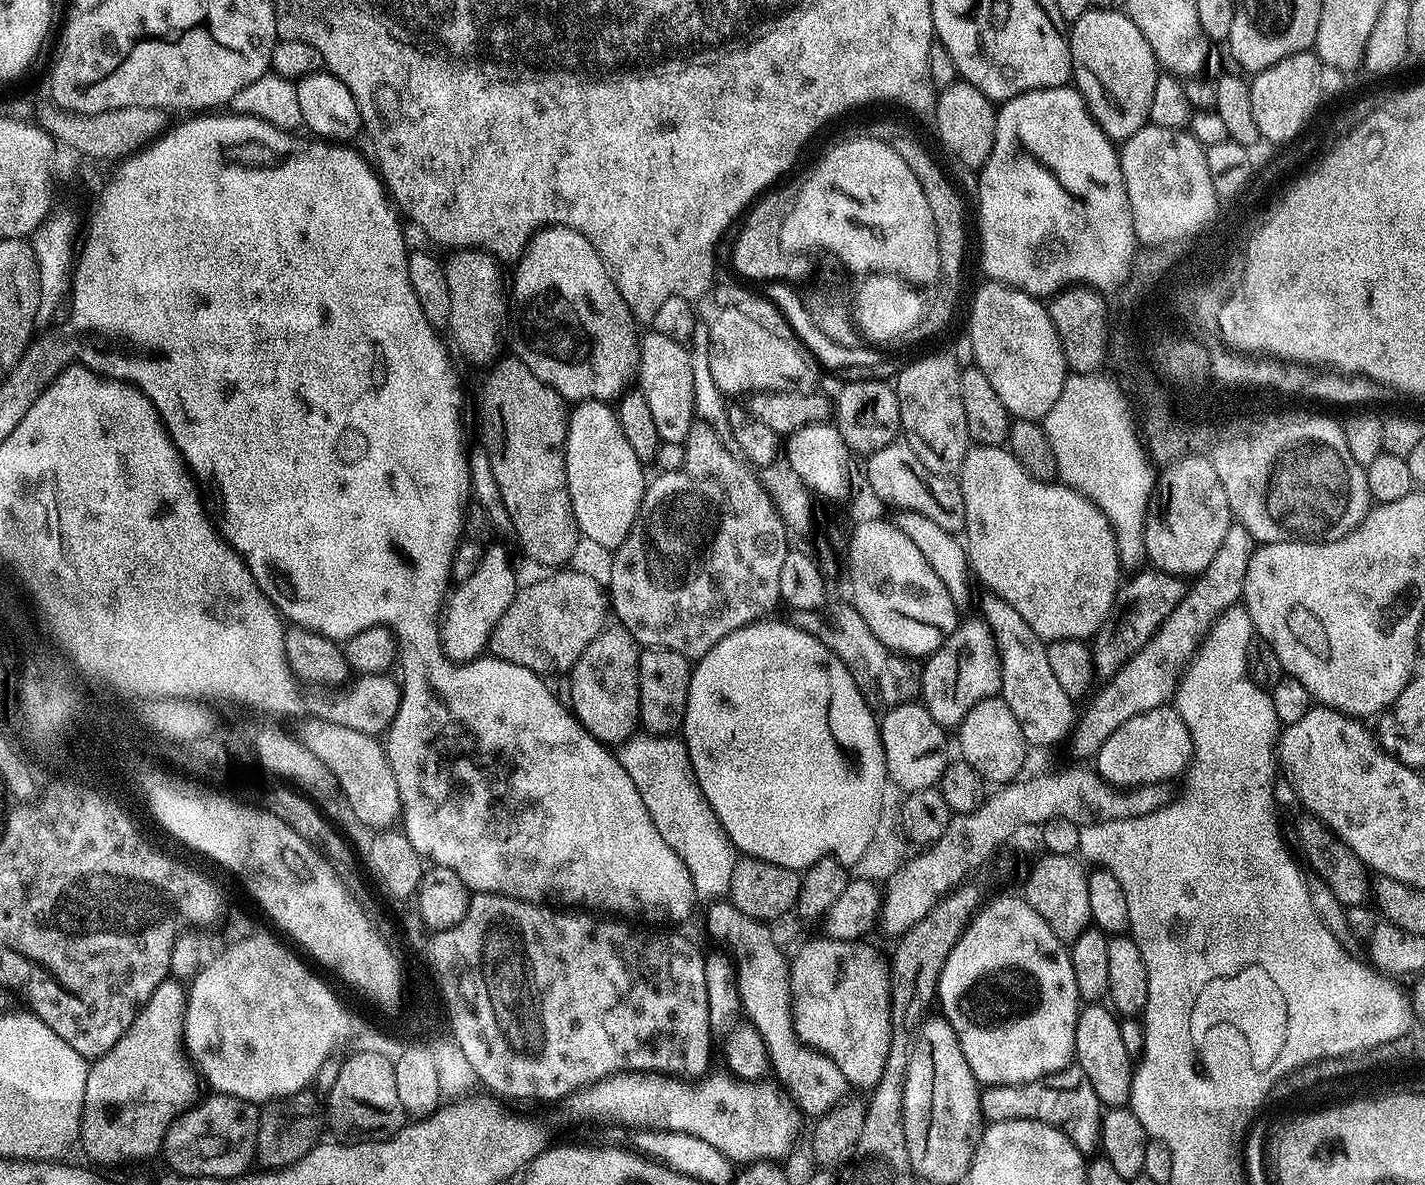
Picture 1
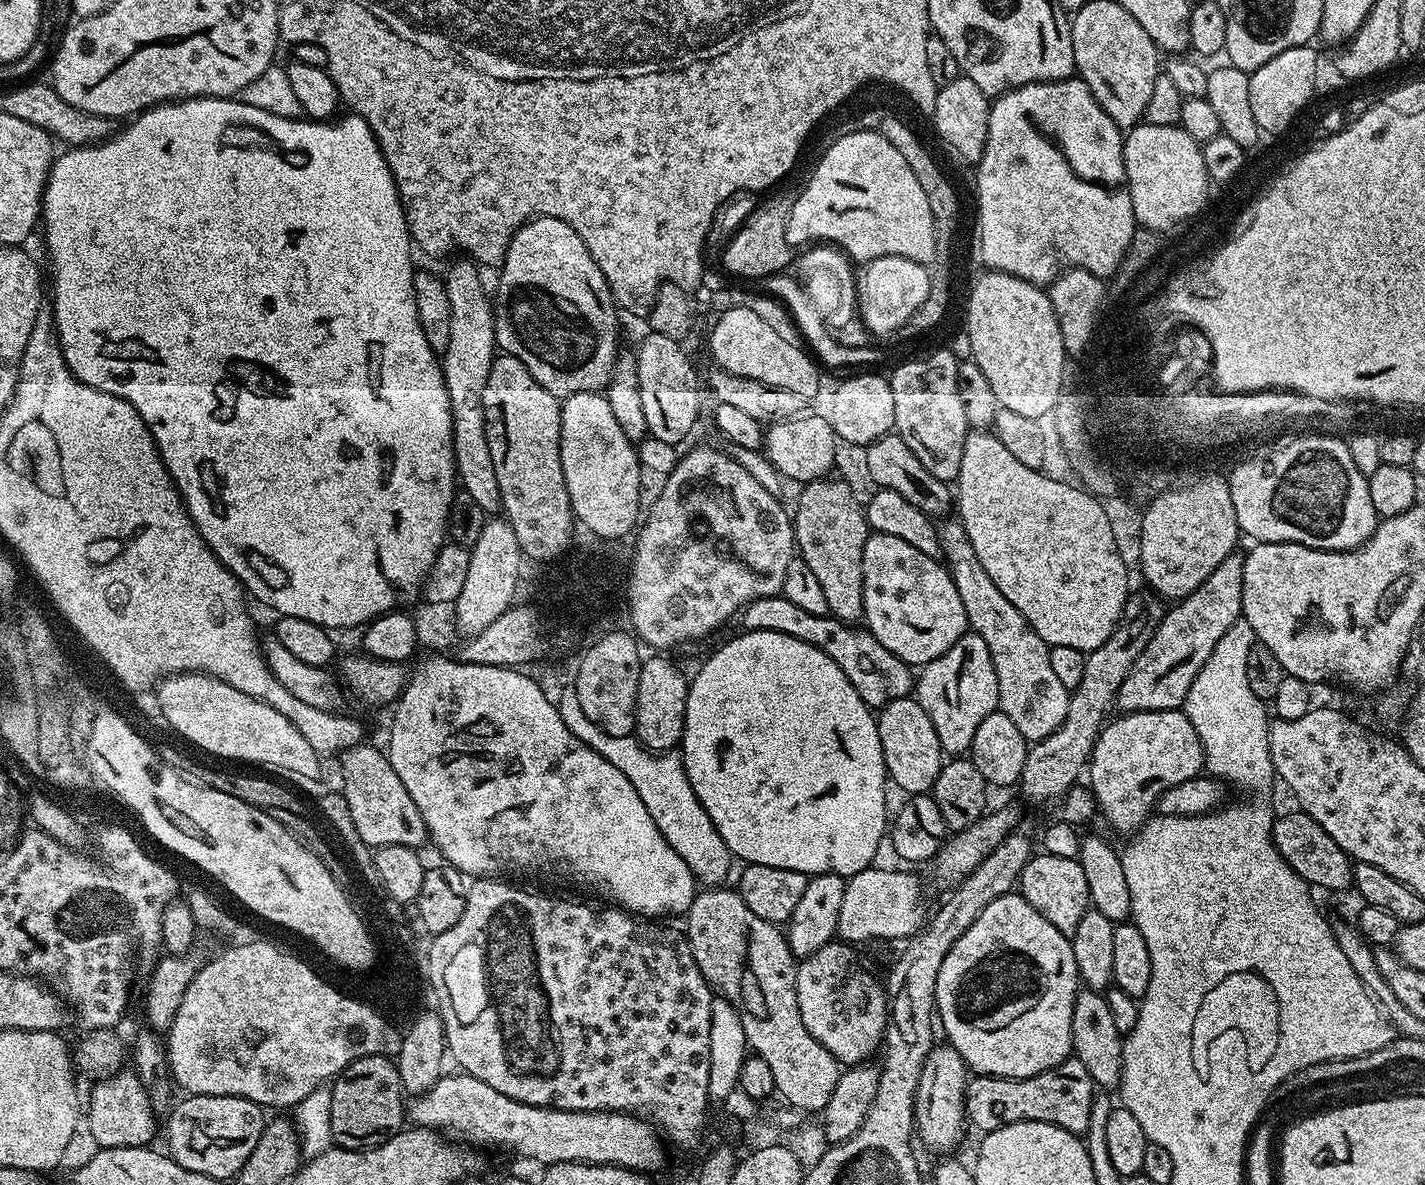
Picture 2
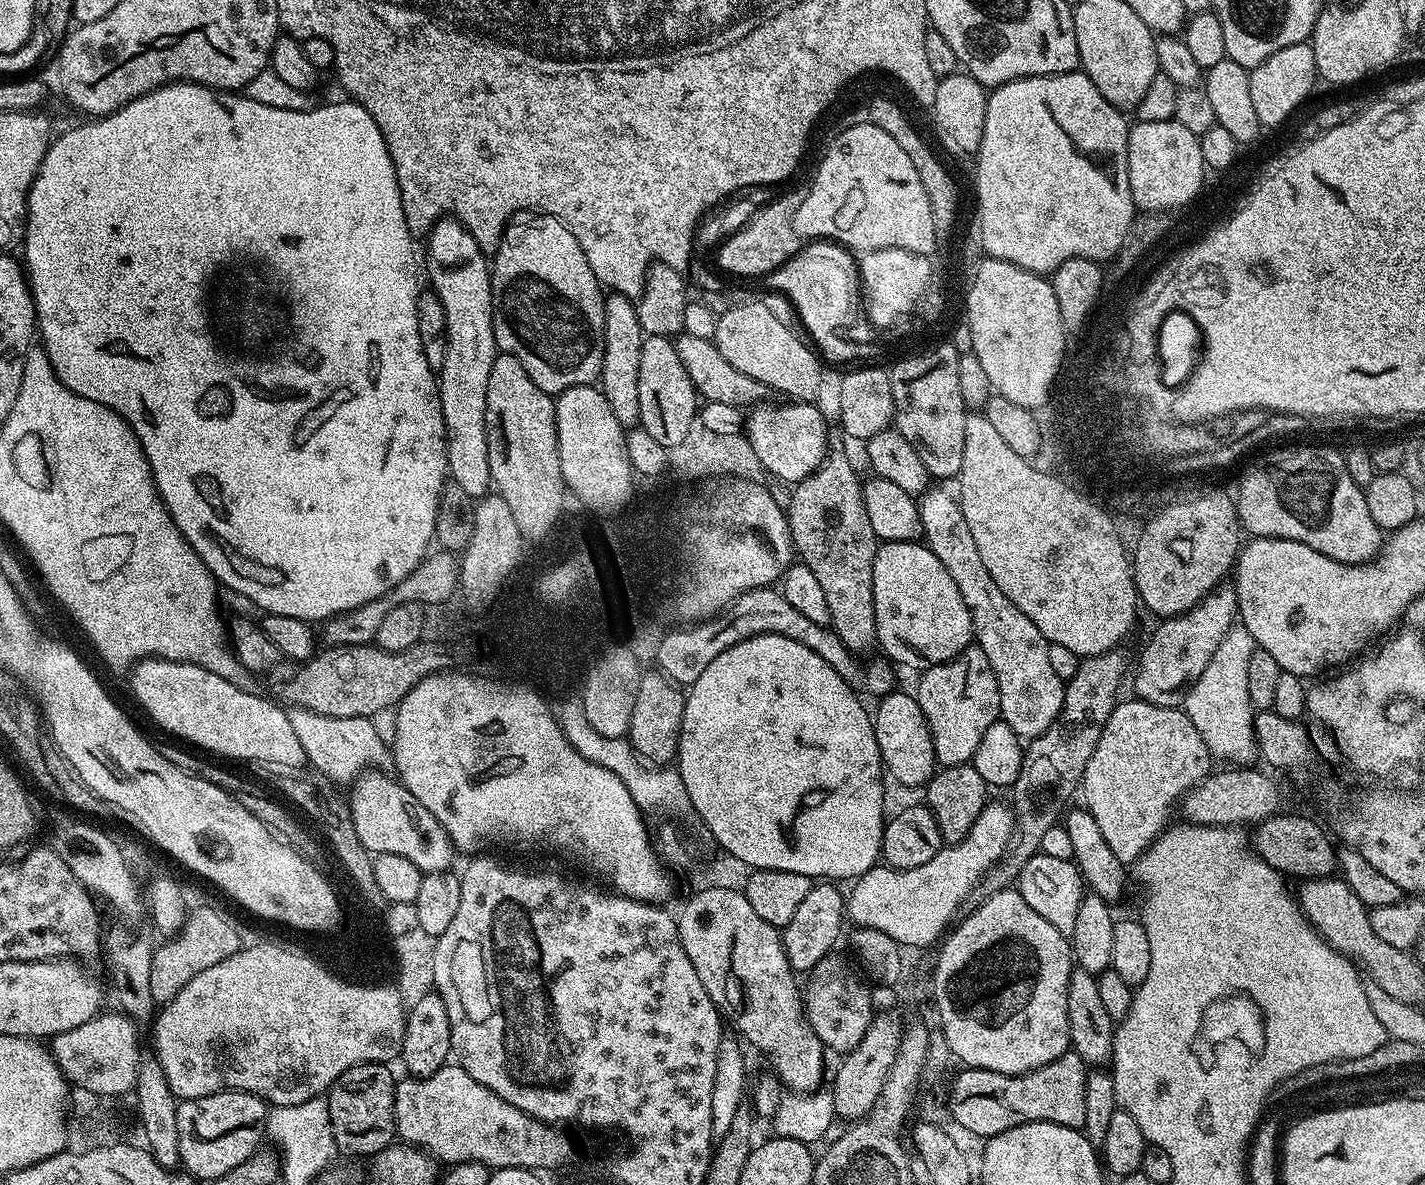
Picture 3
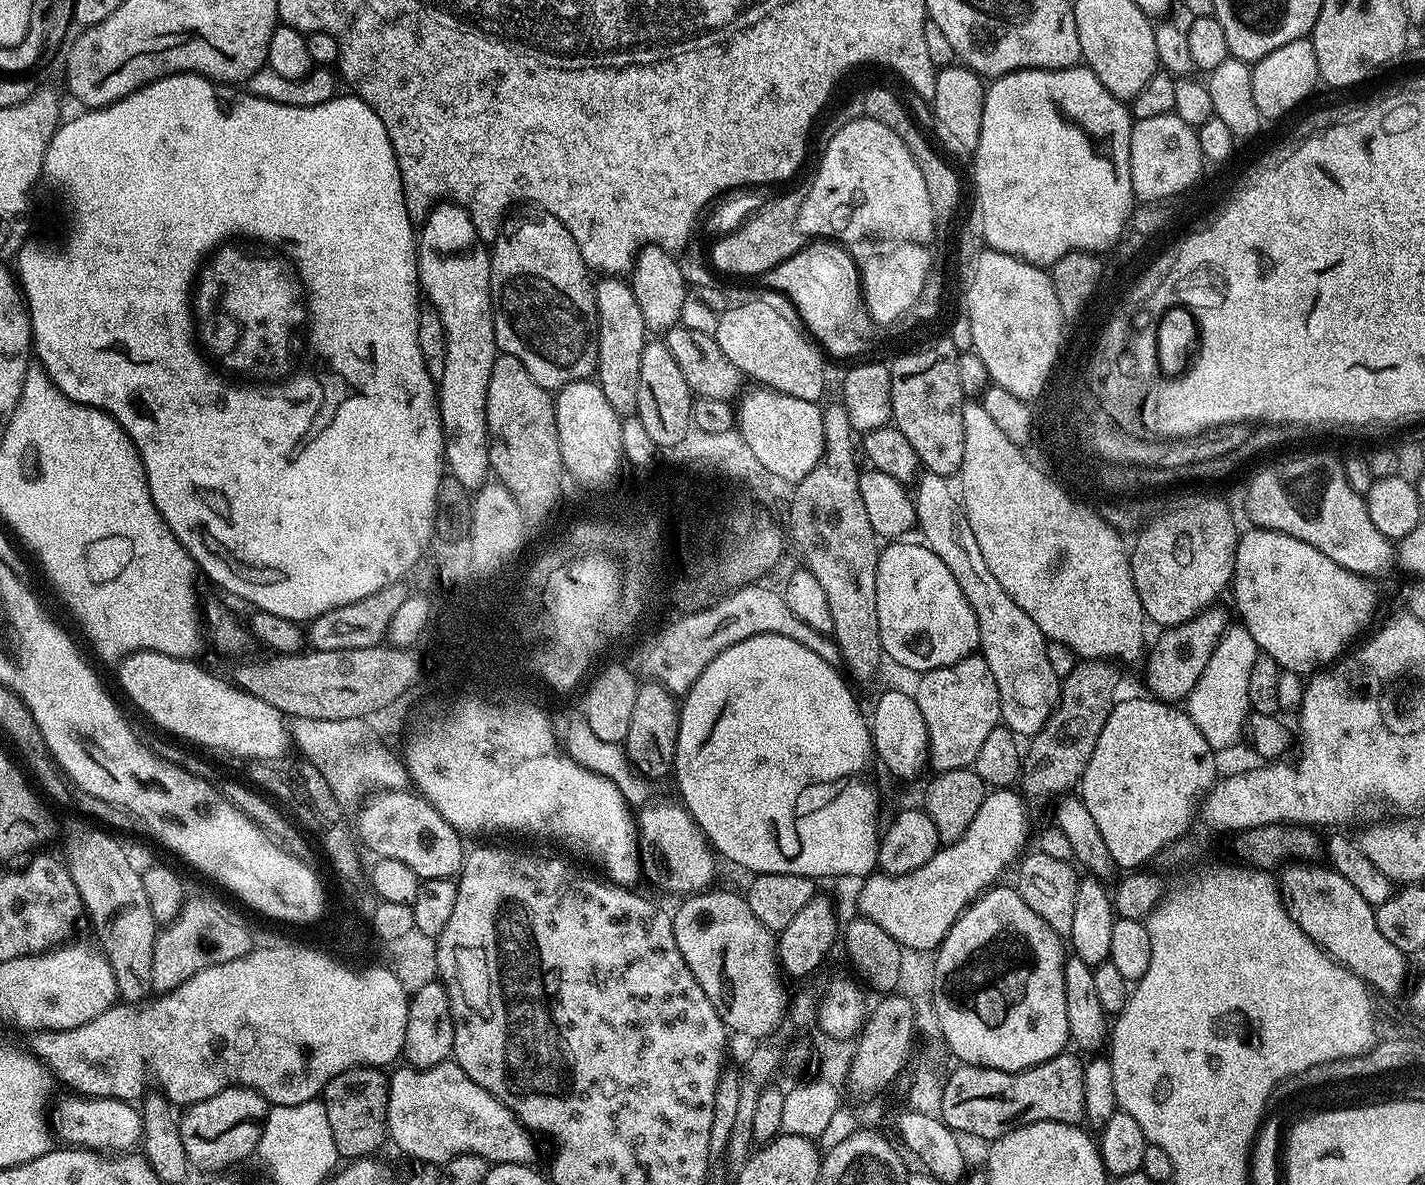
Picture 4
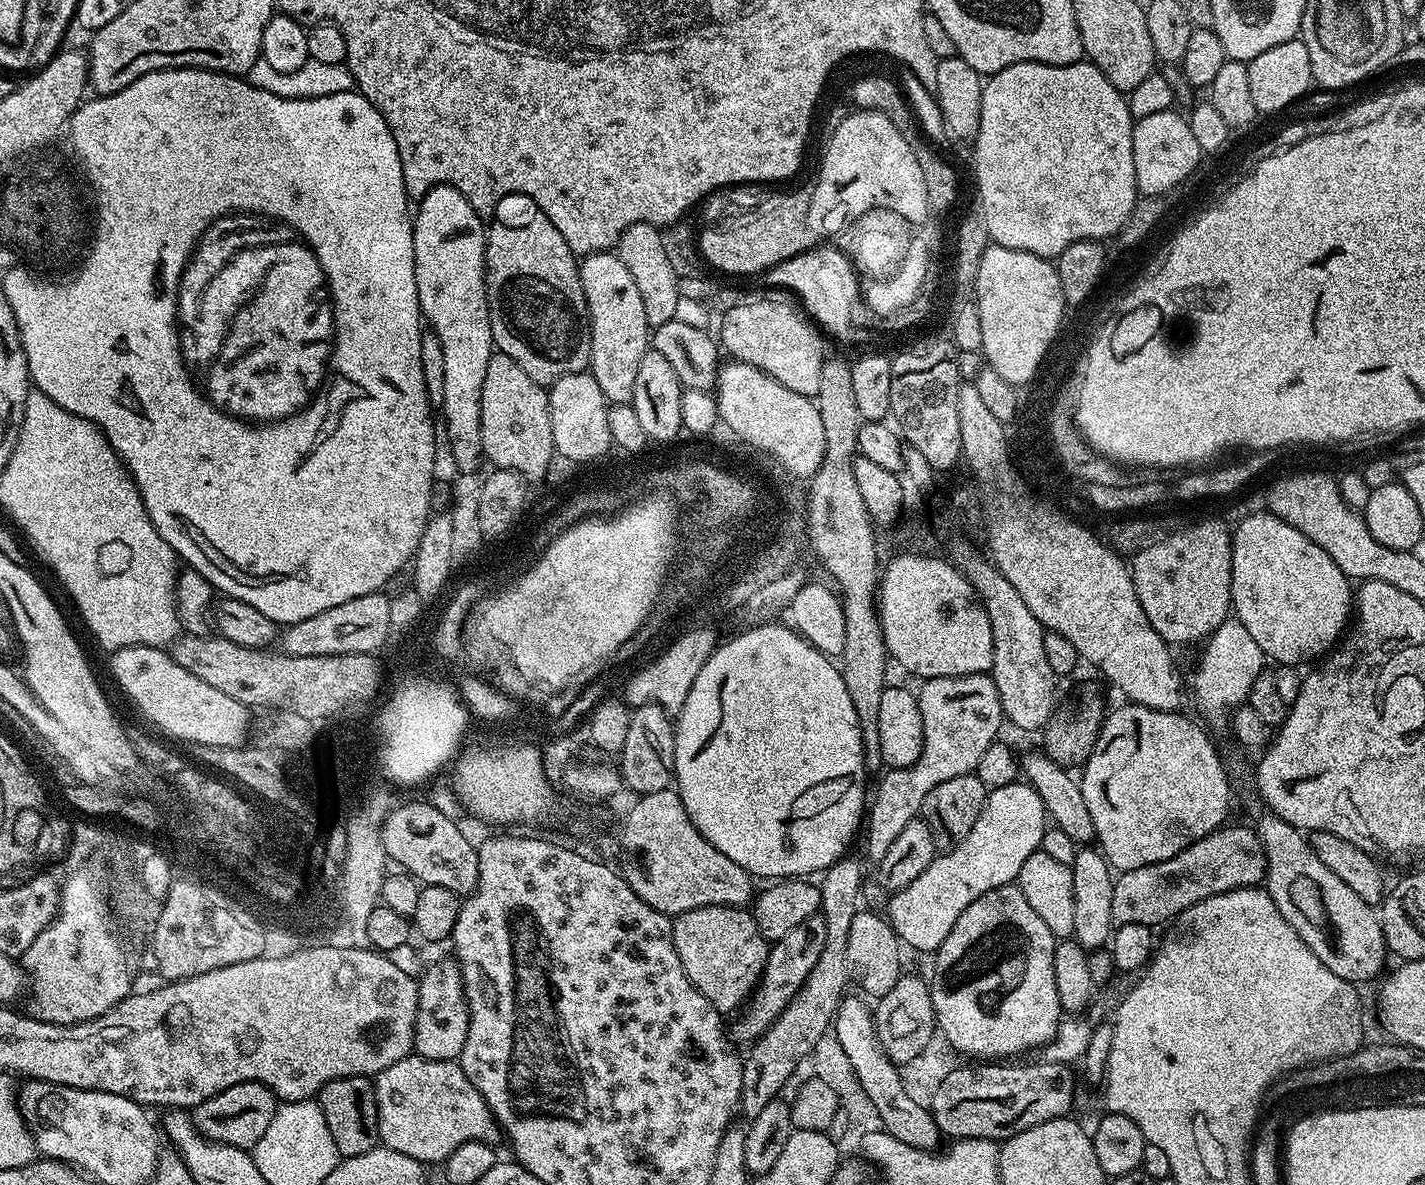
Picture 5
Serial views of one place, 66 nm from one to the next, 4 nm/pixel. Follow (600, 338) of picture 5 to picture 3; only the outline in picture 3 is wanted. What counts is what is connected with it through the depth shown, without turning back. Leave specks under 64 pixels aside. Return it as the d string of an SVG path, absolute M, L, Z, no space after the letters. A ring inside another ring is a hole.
M612 294L604 301L604 357L598 387L604 393L606 402L610 402L610 410L614 418L626 430L631 430L640 422L640 403L638 402L638 362L642 362L642 346L644 345L644 331L638 322L636 304L627 296Z

